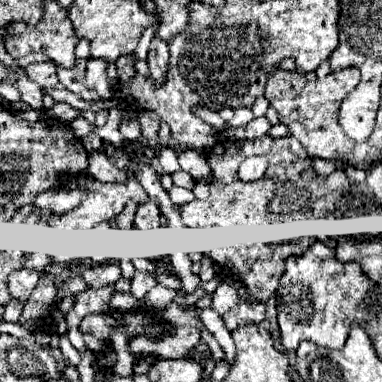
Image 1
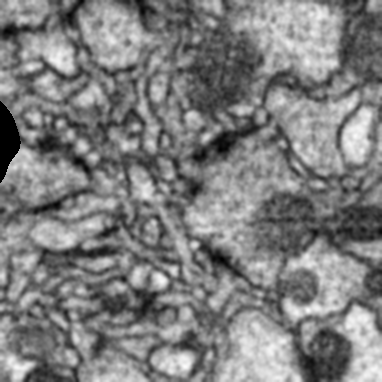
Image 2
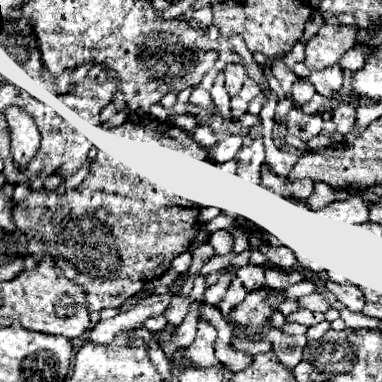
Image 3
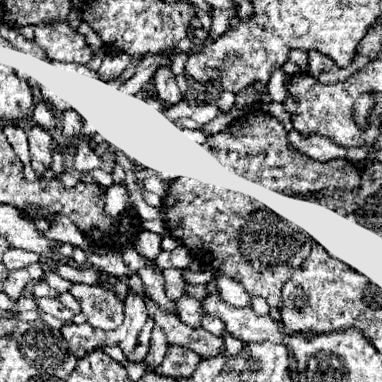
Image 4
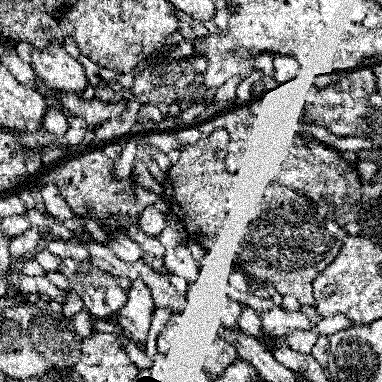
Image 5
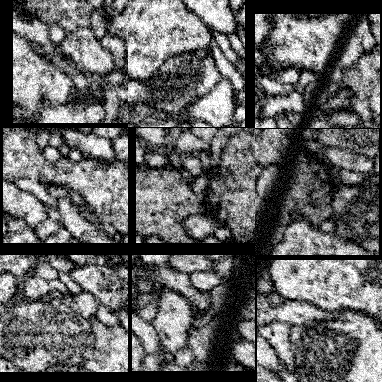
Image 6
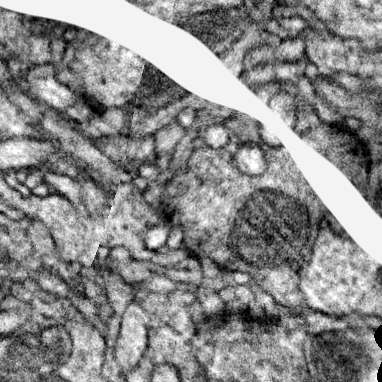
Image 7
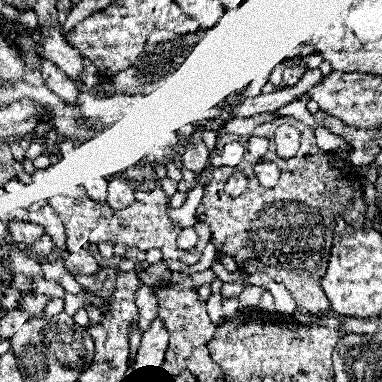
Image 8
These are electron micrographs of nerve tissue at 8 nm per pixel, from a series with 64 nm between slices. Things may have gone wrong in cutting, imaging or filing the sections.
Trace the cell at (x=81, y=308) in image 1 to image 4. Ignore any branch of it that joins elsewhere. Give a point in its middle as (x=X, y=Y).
(x=44, y=291)

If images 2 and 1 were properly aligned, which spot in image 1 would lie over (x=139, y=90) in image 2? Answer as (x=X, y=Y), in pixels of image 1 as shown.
(x=139, y=75)

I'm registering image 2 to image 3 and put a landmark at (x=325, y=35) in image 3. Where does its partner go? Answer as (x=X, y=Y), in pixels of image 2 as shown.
(x=58, y=38)

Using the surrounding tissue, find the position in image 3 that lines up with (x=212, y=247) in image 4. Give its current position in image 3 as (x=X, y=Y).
(x=155, y=262)

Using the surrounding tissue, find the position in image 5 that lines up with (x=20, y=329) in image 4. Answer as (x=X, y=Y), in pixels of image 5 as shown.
(x=25, y=320)

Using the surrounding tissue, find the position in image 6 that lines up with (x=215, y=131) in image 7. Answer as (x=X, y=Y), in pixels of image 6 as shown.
(x=245, y=139)

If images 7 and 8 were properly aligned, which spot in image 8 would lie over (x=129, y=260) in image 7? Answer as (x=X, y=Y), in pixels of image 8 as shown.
(x=160, y=262)

